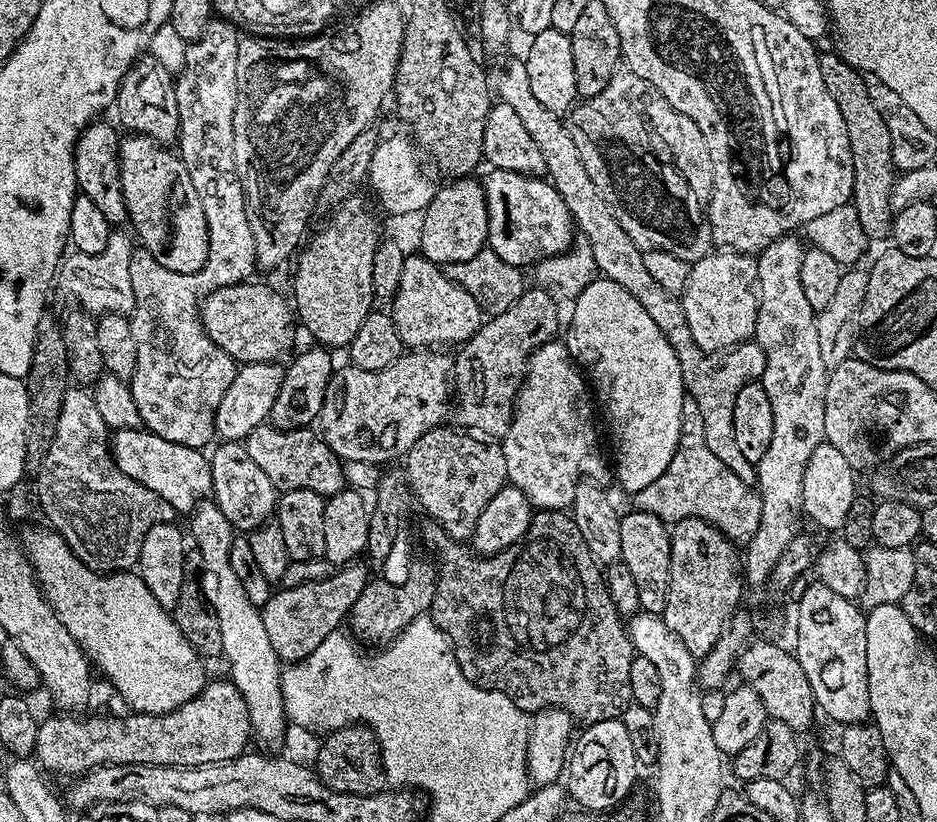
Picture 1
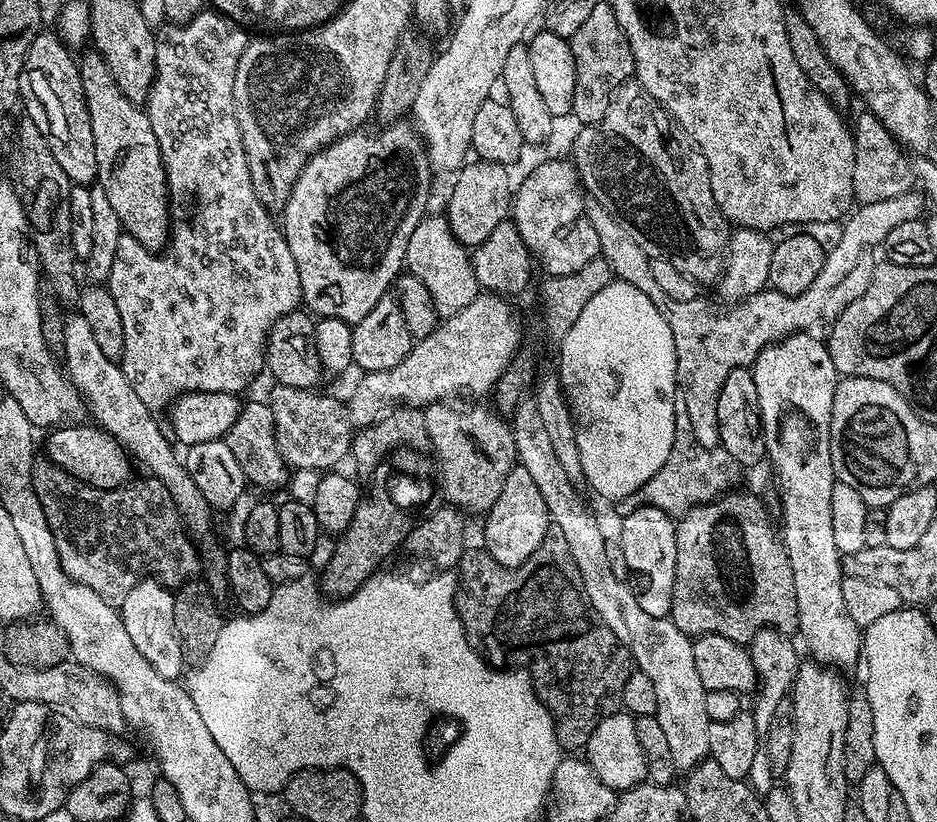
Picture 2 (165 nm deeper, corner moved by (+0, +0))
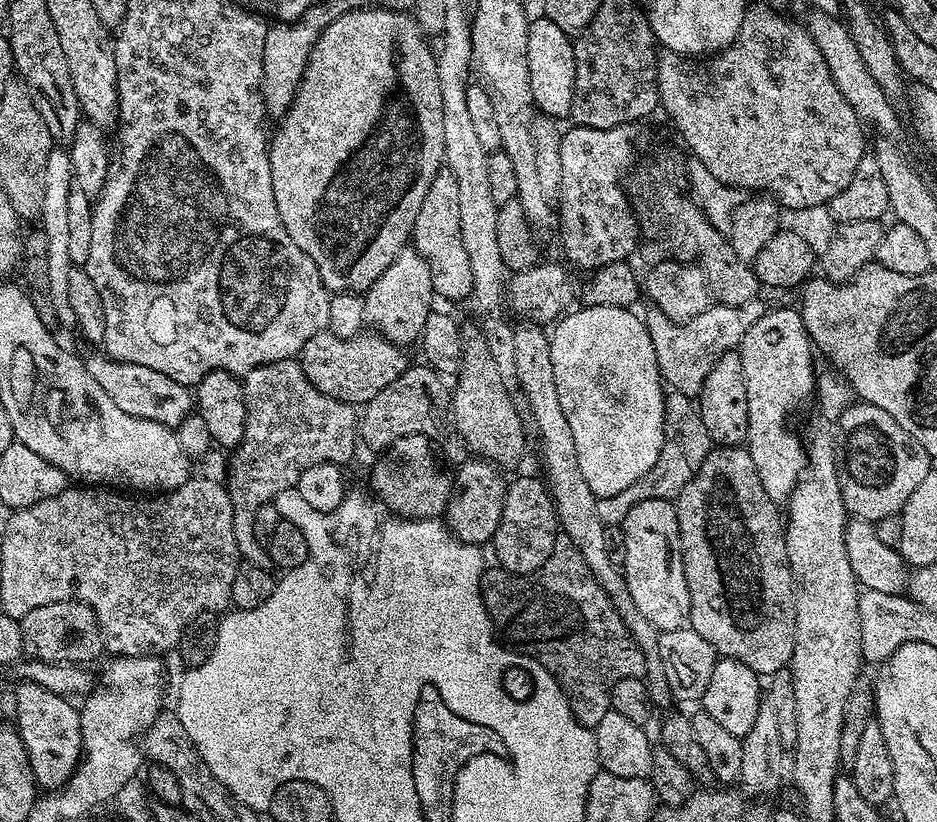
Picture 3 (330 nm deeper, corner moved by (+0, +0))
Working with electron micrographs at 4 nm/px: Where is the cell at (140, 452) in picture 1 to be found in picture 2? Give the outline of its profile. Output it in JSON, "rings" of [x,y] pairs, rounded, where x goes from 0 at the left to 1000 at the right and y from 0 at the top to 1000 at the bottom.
{"rings":[[[81,513],[76,518],[61,518],[50,527],[50,558],[96,591],[114,599],[127,595],[131,590],[128,588],[141,574],[142,561],[139,558],[138,551],[131,540],[127,540],[116,526],[111,524],[101,515],[85,515]]]}

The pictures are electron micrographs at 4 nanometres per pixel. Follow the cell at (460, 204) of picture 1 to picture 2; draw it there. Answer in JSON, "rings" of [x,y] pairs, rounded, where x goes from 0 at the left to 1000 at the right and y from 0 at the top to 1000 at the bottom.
{"rings":[[[505,193],[486,210],[487,225],[478,238],[476,262],[485,290],[501,304],[523,290],[523,283],[531,276],[531,270],[543,266],[546,257],[549,219],[542,215],[543,206],[531,197]]]}

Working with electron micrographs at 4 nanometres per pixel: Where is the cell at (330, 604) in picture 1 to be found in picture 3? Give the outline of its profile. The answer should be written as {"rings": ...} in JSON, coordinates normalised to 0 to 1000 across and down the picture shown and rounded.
{"rings":[[[428,530],[416,545],[419,564],[406,560],[397,569],[396,597],[403,601],[422,627],[433,633],[464,633],[473,629],[478,619],[482,605],[482,579],[470,574],[461,540],[456,530]]]}

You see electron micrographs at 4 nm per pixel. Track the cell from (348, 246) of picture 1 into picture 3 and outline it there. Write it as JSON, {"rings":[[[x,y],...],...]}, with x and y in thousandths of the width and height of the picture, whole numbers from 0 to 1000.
{"rings":[[[379,10],[376,15],[365,17],[352,27],[342,39],[324,94],[312,120],[312,128],[298,147],[299,157],[288,165],[286,191],[288,192],[288,217],[292,226],[292,246],[297,251],[297,260],[301,265],[301,275],[305,275],[305,285],[335,319],[346,349],[351,356],[378,355],[387,358],[393,349],[408,336],[408,328],[420,319],[429,303],[436,296],[442,265],[446,265],[446,255],[450,255],[450,241],[455,241],[455,231],[459,231],[459,221],[474,200],[474,169],[472,168],[472,109],[467,100],[465,84],[466,64],[457,54],[447,32],[434,13],[422,10]]]}

